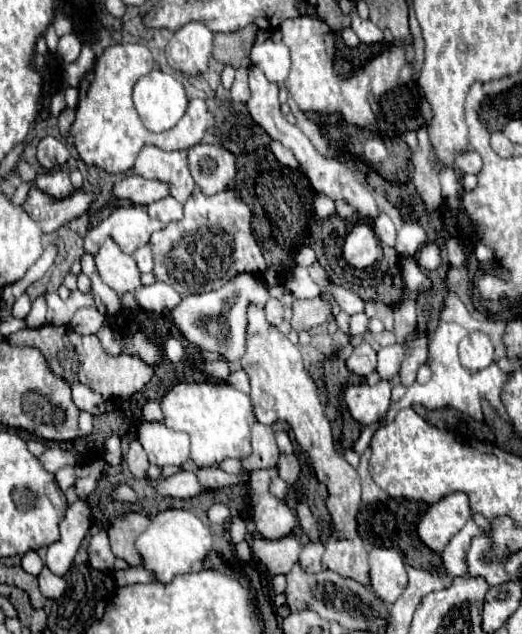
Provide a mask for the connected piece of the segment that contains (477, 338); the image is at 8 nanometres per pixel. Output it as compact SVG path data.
M469 333L461 343L459 343L459 359L465 369L471 373L485 369L493 363L493 345L485 333Z

